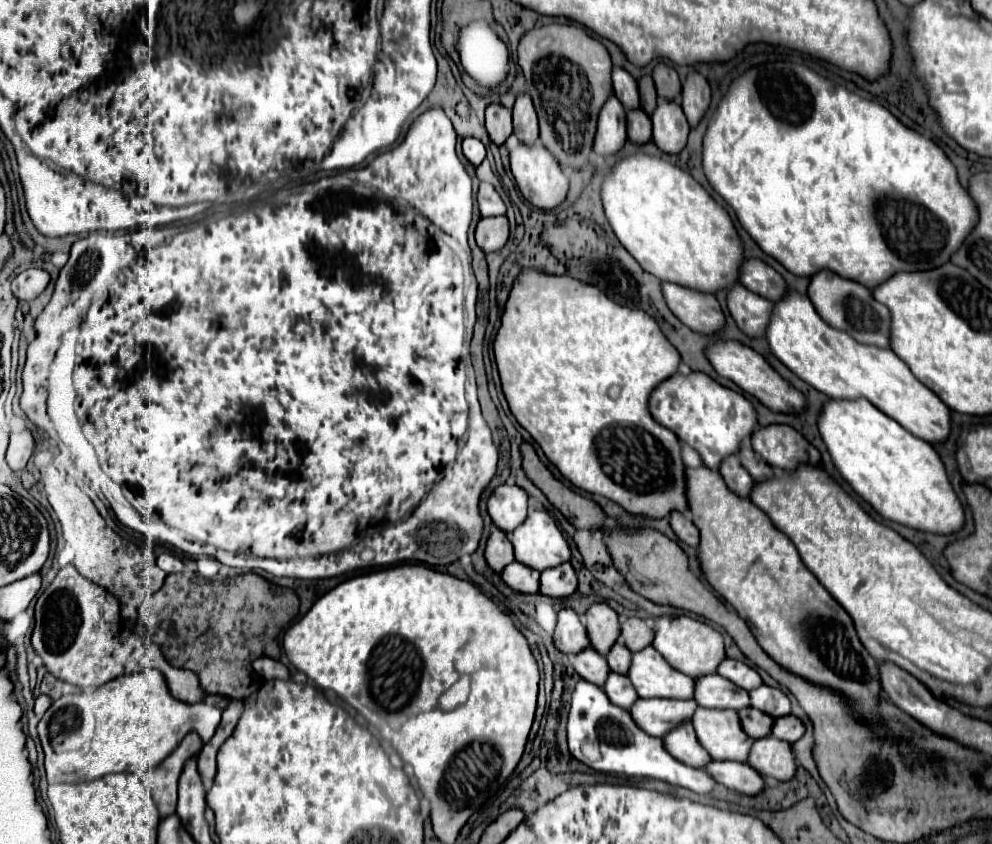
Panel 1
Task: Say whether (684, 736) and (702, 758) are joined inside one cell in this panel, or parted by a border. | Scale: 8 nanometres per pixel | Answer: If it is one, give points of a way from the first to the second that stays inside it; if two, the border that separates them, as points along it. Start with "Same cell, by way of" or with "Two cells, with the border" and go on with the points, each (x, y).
Same cell, by way of (690, 749)

